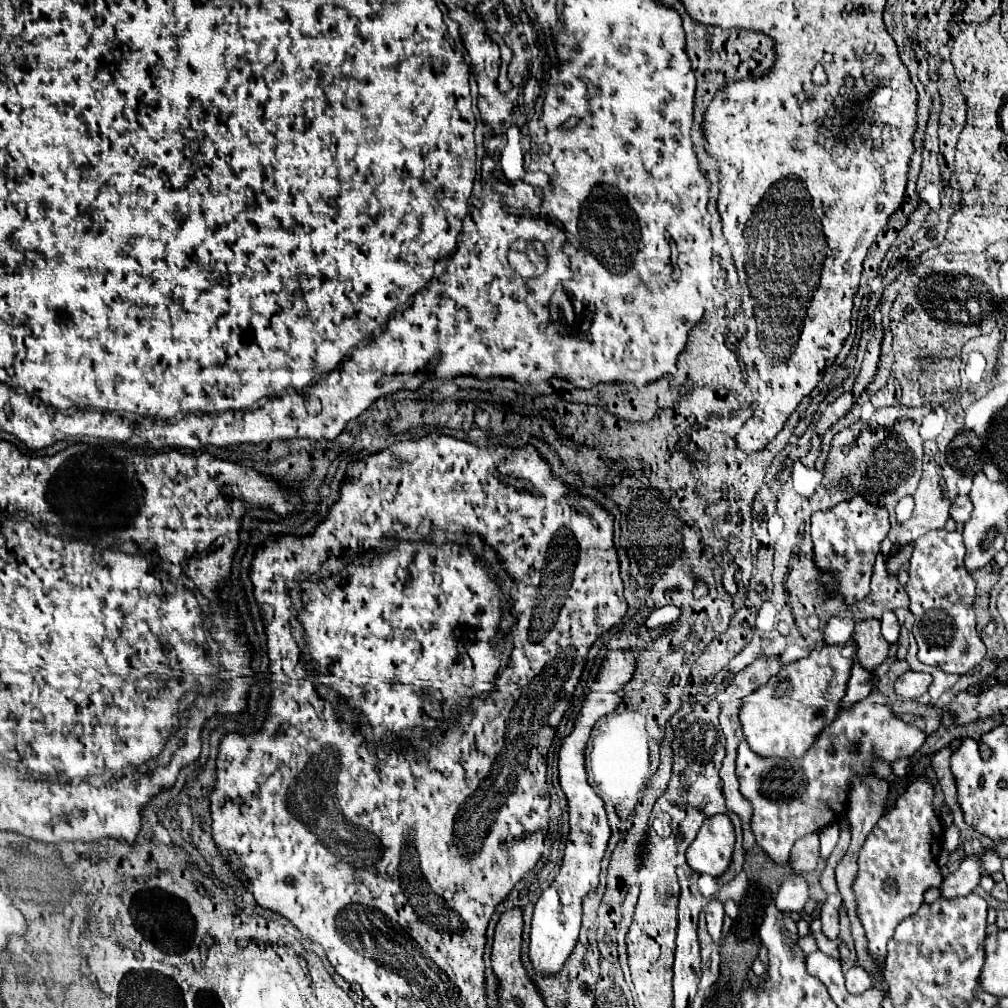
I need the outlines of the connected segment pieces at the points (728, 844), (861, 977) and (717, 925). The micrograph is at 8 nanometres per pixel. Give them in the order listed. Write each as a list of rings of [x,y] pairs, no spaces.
[[[728,815],[708,817],[686,851],[688,865],[698,873],[720,877],[732,863],[734,843],[736,833],[730,817]]]
[[[852,967],[848,973],[846,973],[846,989],[852,993],[852,995],[860,995],[864,993],[866,989],[870,989],[872,981],[868,977],[868,973],[862,969],[862,967]]]
[[[710,901],[706,907],[706,925],[708,933],[712,939],[718,943],[720,941],[720,931],[722,931],[722,919],[724,919],[724,903],[722,901]]]

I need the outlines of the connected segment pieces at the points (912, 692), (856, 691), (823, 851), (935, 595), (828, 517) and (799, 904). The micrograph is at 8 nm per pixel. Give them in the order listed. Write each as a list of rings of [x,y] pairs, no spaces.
[[[906,671],[904,675],[900,675],[896,679],[896,693],[900,695],[900,699],[918,699],[920,695],[924,695],[928,691],[932,683],[932,675],[930,673],[914,673],[914,671]]]
[[[858,661],[852,667],[852,675],[848,681],[848,691],[842,699],[842,703],[858,703],[864,697],[868,697],[872,691],[872,673],[864,669]]]
[[[830,825],[819,832],[820,855],[827,859],[839,840],[840,829],[837,825]]]
[[[928,531],[916,541],[908,563],[908,597],[910,611],[916,619],[914,637],[918,641],[918,659],[926,665],[940,667],[946,673],[964,675],[974,669],[986,655],[986,645],[976,631],[976,617],[972,599],[976,595],[976,581],[964,565],[964,543],[960,533]]]
[[[856,495],[832,509],[816,511],[812,515],[814,563],[822,573],[830,573],[832,579],[838,581],[838,589],[834,589],[832,593],[840,595],[848,607],[870,593],[874,561],[880,551],[880,543],[884,541],[888,531],[890,521],[886,507],[876,507],[868,503],[864,495]]]
[[[790,875],[782,883],[782,887],[776,895],[776,907],[784,913],[786,911],[800,913],[806,901],[808,901],[808,885],[800,875]]]

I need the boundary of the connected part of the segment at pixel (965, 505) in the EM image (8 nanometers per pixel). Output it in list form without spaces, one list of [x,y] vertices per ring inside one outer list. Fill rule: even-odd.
[[[966,495],[958,497],[952,503],[952,507],[950,507],[950,517],[956,523],[968,523],[970,521],[970,515],[972,515],[972,501],[970,501],[970,497],[966,497]]]

